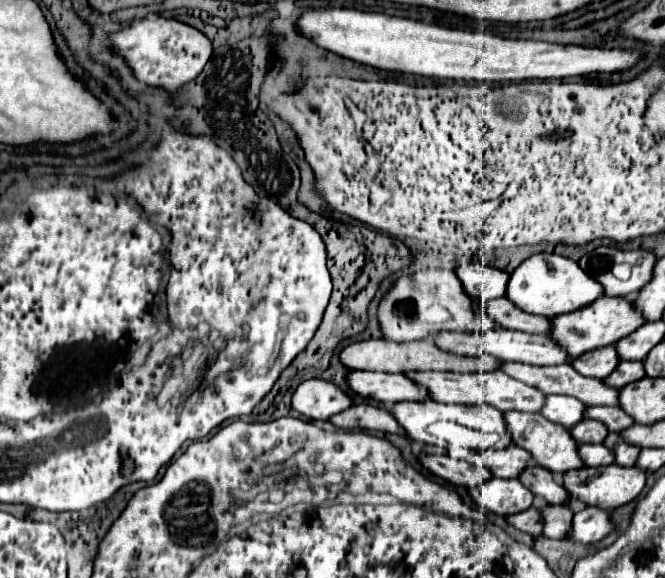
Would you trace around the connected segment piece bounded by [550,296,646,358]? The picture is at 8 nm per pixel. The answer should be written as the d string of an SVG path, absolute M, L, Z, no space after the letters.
M604 296L600 298L600 302L592 302L588 310L578 310L576 314L566 314L564 318L556 318L556 334L550 334L550 336L556 336L558 338L556 342L560 342L560 346L564 346L568 354L572 354L572 358L578 358L588 350L616 344L620 338L628 336L630 332L640 328L644 322L646 318L636 310L636 306L630 300Z

